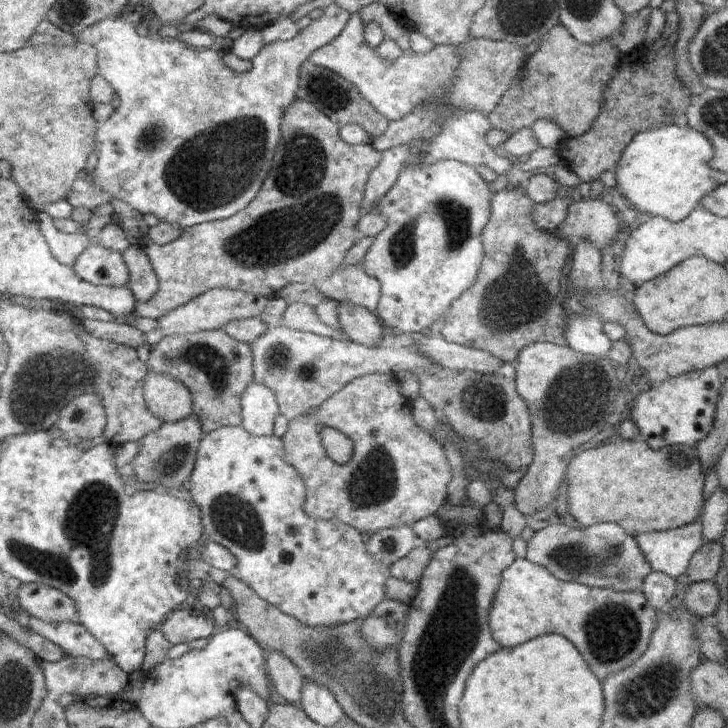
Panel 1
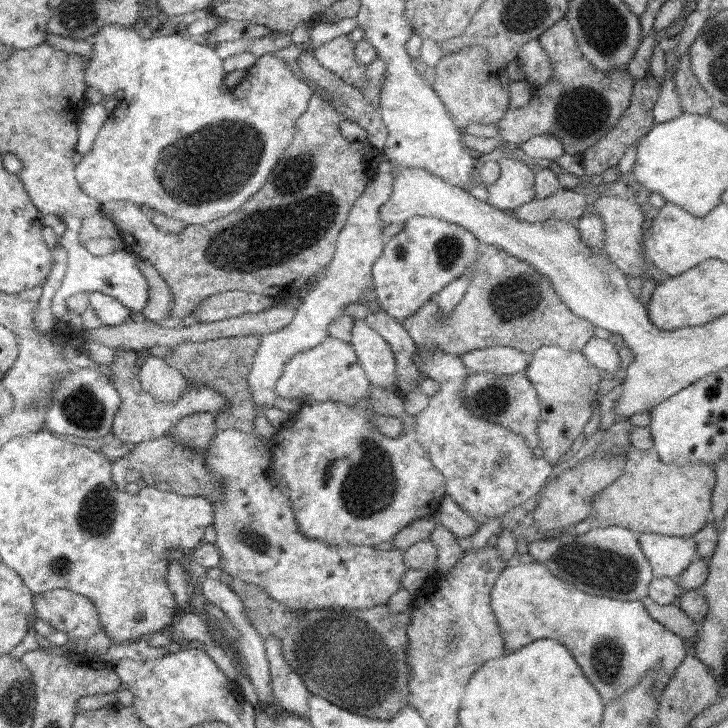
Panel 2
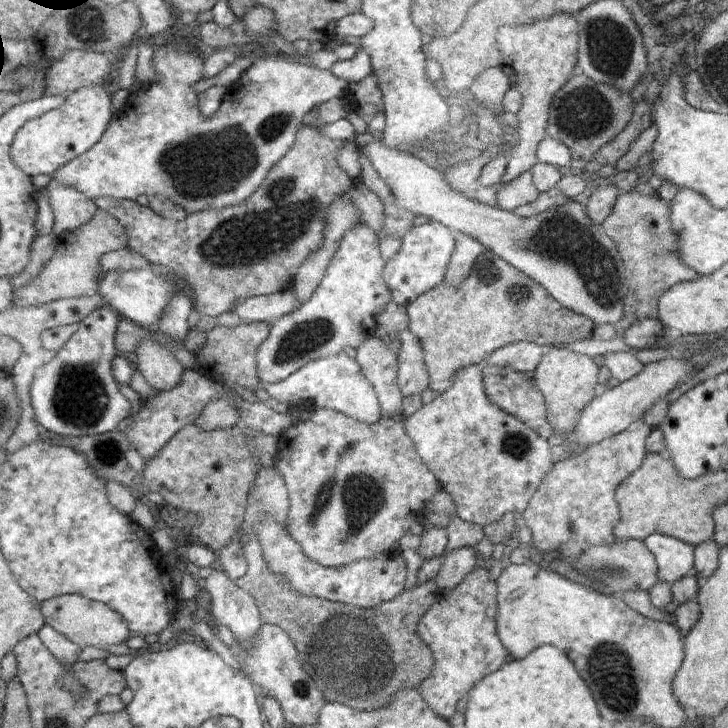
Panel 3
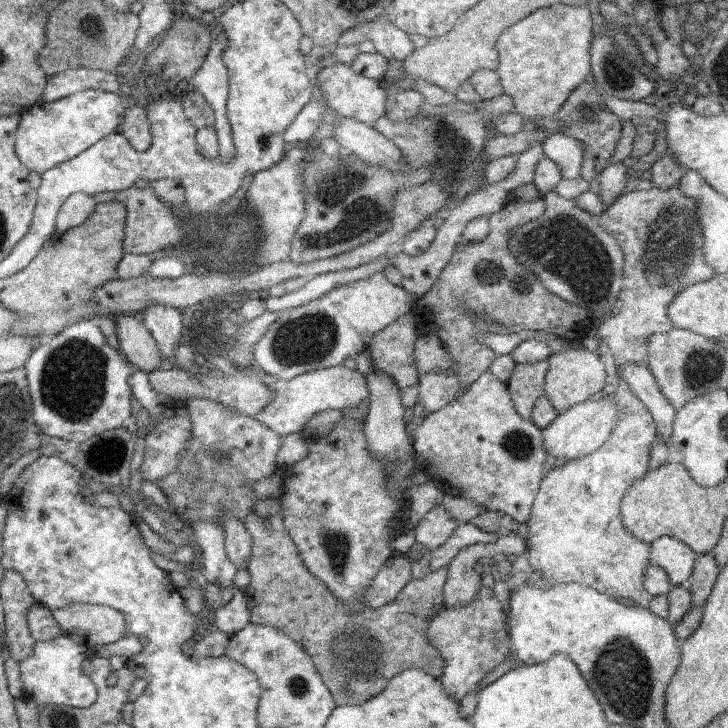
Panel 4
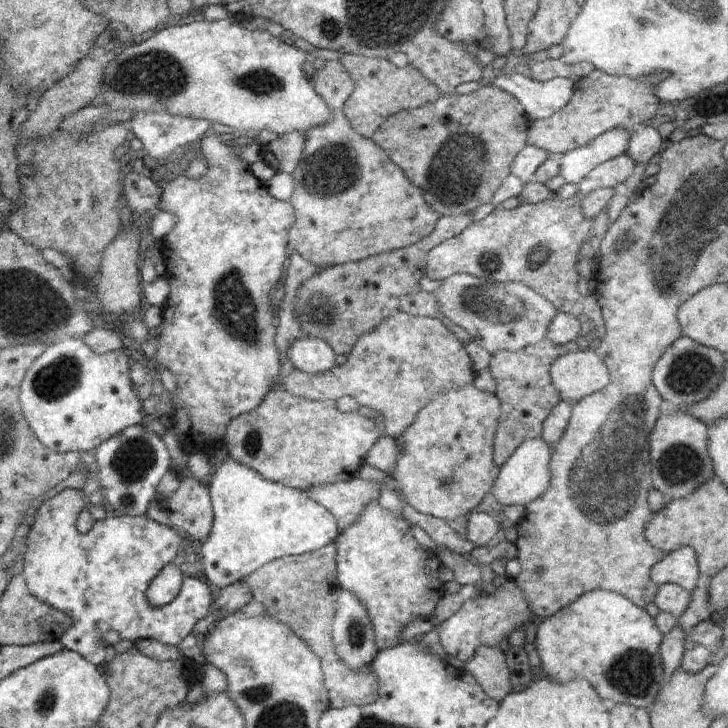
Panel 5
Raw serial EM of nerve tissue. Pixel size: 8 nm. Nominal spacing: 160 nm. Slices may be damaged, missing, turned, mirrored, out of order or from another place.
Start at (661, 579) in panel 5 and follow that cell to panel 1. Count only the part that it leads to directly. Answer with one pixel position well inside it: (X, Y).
(670, 552)

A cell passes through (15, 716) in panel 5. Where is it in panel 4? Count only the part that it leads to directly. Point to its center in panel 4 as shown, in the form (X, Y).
(55, 674)

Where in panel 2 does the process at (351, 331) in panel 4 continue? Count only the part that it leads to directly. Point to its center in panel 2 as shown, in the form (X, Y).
(349, 277)

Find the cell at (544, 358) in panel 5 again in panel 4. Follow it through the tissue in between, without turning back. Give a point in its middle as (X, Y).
(527, 384)

